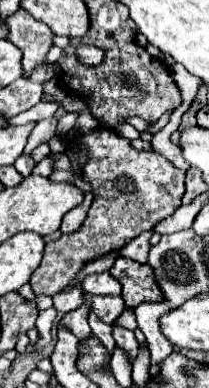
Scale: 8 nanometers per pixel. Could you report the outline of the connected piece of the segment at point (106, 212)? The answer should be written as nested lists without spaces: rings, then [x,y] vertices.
[[[99,127],[95,133],[73,141],[89,151],[83,179],[93,185],[93,203],[79,231],[61,235],[59,241],[45,245],[43,261],[29,279],[35,295],[53,297],[59,293],[59,289],[63,289],[87,261],[119,251],[129,239],[135,239],[139,233],[153,229],[157,221],[169,217],[181,205],[185,193],[185,171],[177,169],[159,153],[133,149],[129,139],[119,137],[107,127]]]

